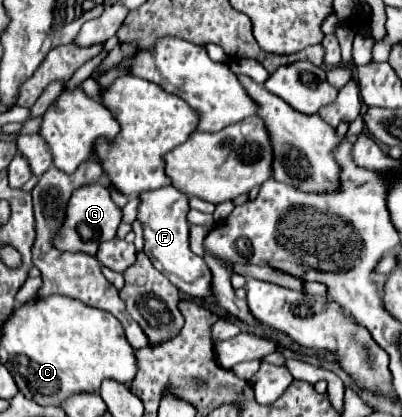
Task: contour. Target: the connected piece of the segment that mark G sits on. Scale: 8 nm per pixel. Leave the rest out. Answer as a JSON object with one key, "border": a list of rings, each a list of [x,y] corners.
{"border":[[[94,182],[76,190],[68,202],[68,218],[56,238],[58,250],[80,250],[86,254],[96,254],[98,244],[116,236],[118,224],[122,222],[122,210],[110,198],[108,188],[102,182]]]}

